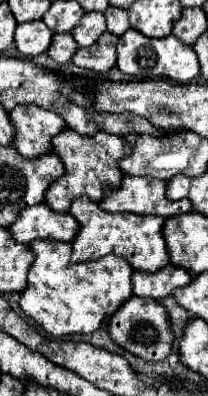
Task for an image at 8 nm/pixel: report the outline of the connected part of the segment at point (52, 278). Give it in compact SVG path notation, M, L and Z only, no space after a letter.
M33 241L29 247L35 253L35 261L19 305L55 337L97 331L133 295L133 267L125 257L107 255L97 261L71 263L71 243Z

